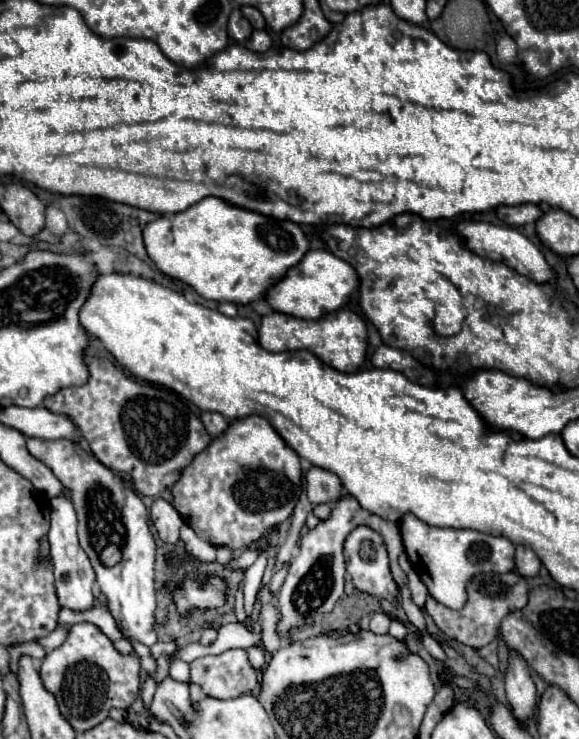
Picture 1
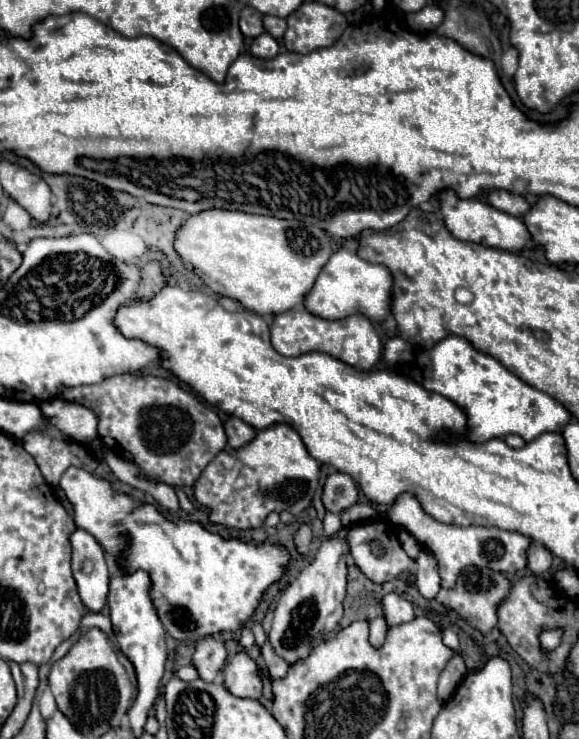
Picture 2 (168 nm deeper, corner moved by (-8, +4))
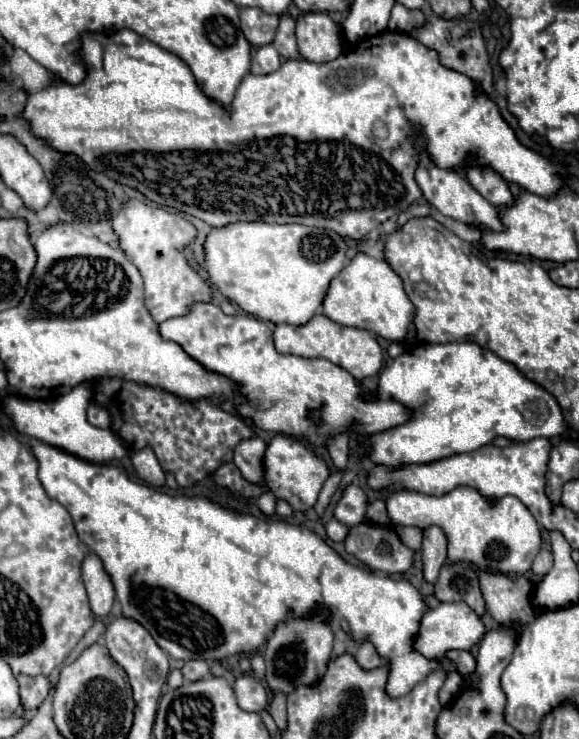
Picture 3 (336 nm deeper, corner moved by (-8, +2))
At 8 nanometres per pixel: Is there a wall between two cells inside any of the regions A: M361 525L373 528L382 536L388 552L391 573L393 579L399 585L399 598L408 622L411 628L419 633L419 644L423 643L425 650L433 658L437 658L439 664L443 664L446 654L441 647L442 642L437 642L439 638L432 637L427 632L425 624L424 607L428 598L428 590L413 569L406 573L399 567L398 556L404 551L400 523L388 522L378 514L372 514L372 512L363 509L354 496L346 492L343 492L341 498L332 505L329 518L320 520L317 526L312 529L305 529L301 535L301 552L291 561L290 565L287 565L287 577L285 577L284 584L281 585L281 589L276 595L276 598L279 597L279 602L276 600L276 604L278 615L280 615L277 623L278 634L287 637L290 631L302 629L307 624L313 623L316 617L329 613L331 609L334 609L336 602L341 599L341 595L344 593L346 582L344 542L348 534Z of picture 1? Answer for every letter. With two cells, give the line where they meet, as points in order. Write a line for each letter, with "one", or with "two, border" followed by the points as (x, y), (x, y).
A: two, border (406, 573), (409, 597), (423, 609)

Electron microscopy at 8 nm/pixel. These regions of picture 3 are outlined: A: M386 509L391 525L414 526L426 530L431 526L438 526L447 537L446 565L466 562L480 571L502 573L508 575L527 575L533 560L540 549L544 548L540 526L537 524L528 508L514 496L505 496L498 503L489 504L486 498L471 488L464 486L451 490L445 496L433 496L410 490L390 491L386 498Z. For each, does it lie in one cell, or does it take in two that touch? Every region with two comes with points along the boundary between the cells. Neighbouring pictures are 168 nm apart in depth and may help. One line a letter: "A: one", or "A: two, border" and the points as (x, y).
A: one

